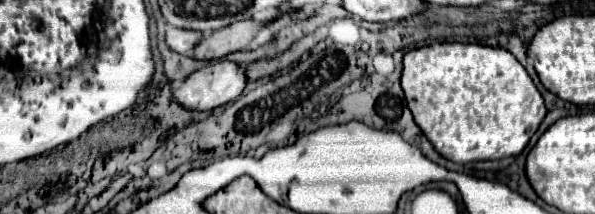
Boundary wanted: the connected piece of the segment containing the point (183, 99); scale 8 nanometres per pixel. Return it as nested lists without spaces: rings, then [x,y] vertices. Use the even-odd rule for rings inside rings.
[[[218,59],[194,71],[182,87],[174,89],[174,99],[192,111],[212,111],[234,101],[246,83],[248,77],[240,63]]]

